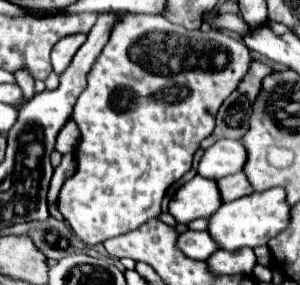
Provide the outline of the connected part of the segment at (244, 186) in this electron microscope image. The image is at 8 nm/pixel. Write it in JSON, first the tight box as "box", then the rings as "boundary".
{"box":[217,171,253,203],"boundary":[[[243,171],[219,179],[219,181],[217,181],[217,187],[219,187],[219,193],[221,193],[221,201],[223,201],[223,203],[235,201],[235,199],[239,199],[239,197],[245,197],[245,195],[251,195],[251,193],[253,193],[253,187],[251,187],[251,183],[247,181],[247,177],[245,177]]]}

